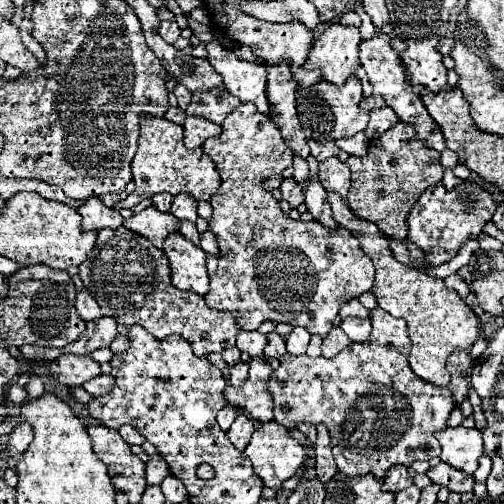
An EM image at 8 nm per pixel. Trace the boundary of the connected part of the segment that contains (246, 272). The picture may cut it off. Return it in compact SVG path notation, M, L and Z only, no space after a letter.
M241 104L223 122L223 132L203 142L203 152L215 162L221 176L219 192L209 200L213 216L209 230L217 236L219 266L211 276L211 290L205 294L209 308L229 312L241 330L257 330L263 322L285 322L291 326L303 326L311 334L325 336L333 328L333 320L343 302L357 298L371 290L375 268L365 252L359 248L359 240L343 226L337 230L319 224L317 220L294 220L279 208L279 202L270 192L263 190L263 180L281 174L291 166L293 156L281 138L279 128L267 120L255 104Z

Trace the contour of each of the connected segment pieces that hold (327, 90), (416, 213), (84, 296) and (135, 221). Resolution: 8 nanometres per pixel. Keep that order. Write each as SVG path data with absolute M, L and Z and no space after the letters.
M353 74L347 78L343 86L335 86L329 82L317 82L311 88L297 90L297 112L307 138L323 142L323 140L337 140L349 138L357 132L363 132L369 122L369 112L359 108L361 102L361 82Z
M461 182L455 190L447 190L443 184L439 184L435 188L427 188L427 192L413 206L407 218L409 238L425 252L431 266L439 266L449 262L465 242L477 238L493 214L495 202L475 182Z
M85 288L77 292L75 308L77 308L79 316L81 316L85 322L89 322L89 320L97 320L97 318L101 316L101 308L99 308L99 304L95 302L95 298L93 298L91 294L85 292Z
M155 206L133 214L123 222L123 226L145 236L157 248L163 248L163 242L171 232L179 232L179 220L171 216L171 212L159 212Z

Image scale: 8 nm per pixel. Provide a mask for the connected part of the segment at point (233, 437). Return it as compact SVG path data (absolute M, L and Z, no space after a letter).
M237 408L237 418L235 418L233 426L229 428L227 436L229 436L231 444L233 444L239 452L243 452L243 450L245 450L245 446L249 444L253 430L255 430L253 420L251 420L251 418L247 418L247 416L243 414L243 410L239 410L239 408Z

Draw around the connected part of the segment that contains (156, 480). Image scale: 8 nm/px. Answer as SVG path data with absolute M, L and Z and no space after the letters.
M153 456L147 462L147 486L159 486L165 476L169 476L169 466L161 456Z

